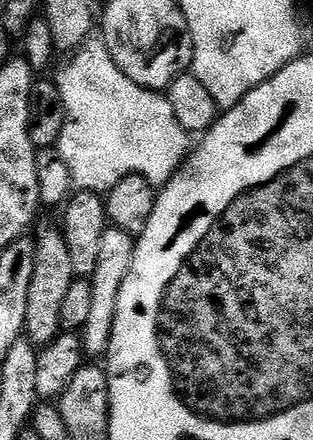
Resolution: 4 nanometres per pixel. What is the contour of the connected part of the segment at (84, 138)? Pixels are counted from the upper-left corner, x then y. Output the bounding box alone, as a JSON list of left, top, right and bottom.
[55,42,187,193]

